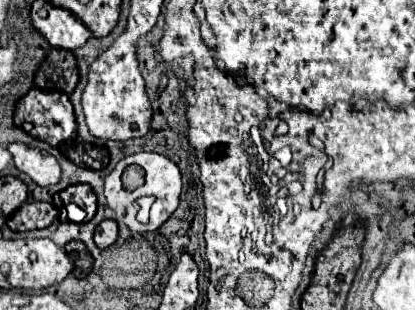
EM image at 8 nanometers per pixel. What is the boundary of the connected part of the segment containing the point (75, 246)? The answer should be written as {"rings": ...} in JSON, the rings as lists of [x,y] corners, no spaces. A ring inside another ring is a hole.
{"rings":[[[69,242],[65,246],[65,250],[73,256],[73,264],[75,264],[73,274],[77,278],[87,278],[89,272],[91,272],[91,268],[93,268],[93,258],[91,258],[89,250],[85,248],[85,244],[83,242]]]}

